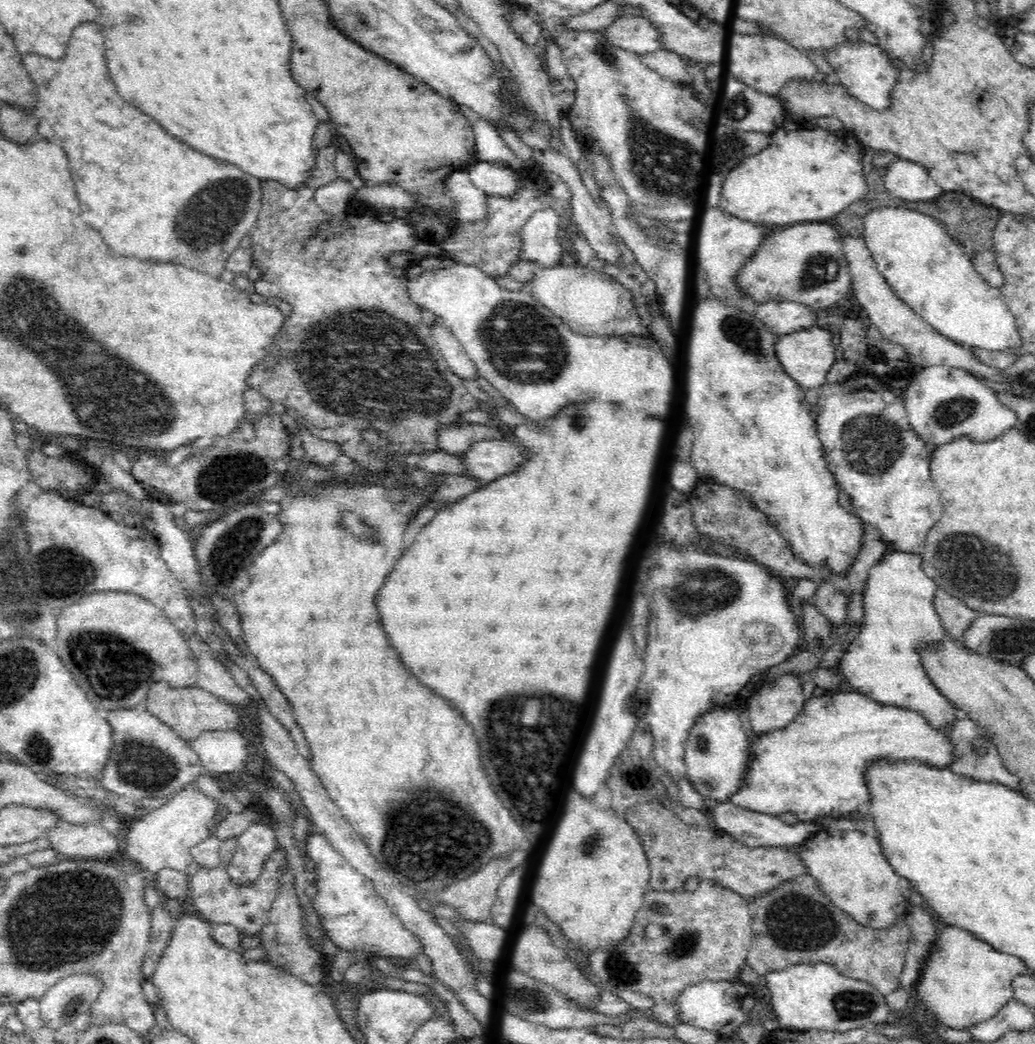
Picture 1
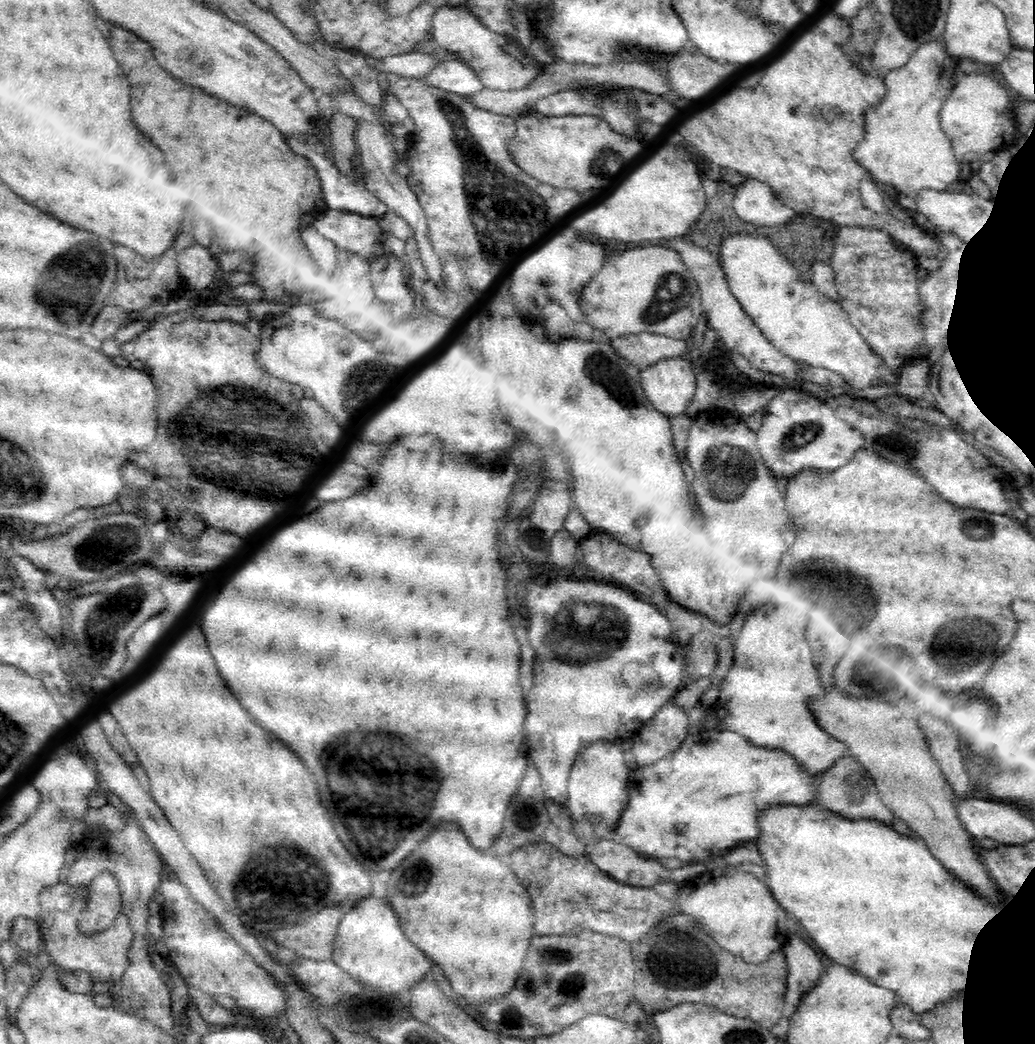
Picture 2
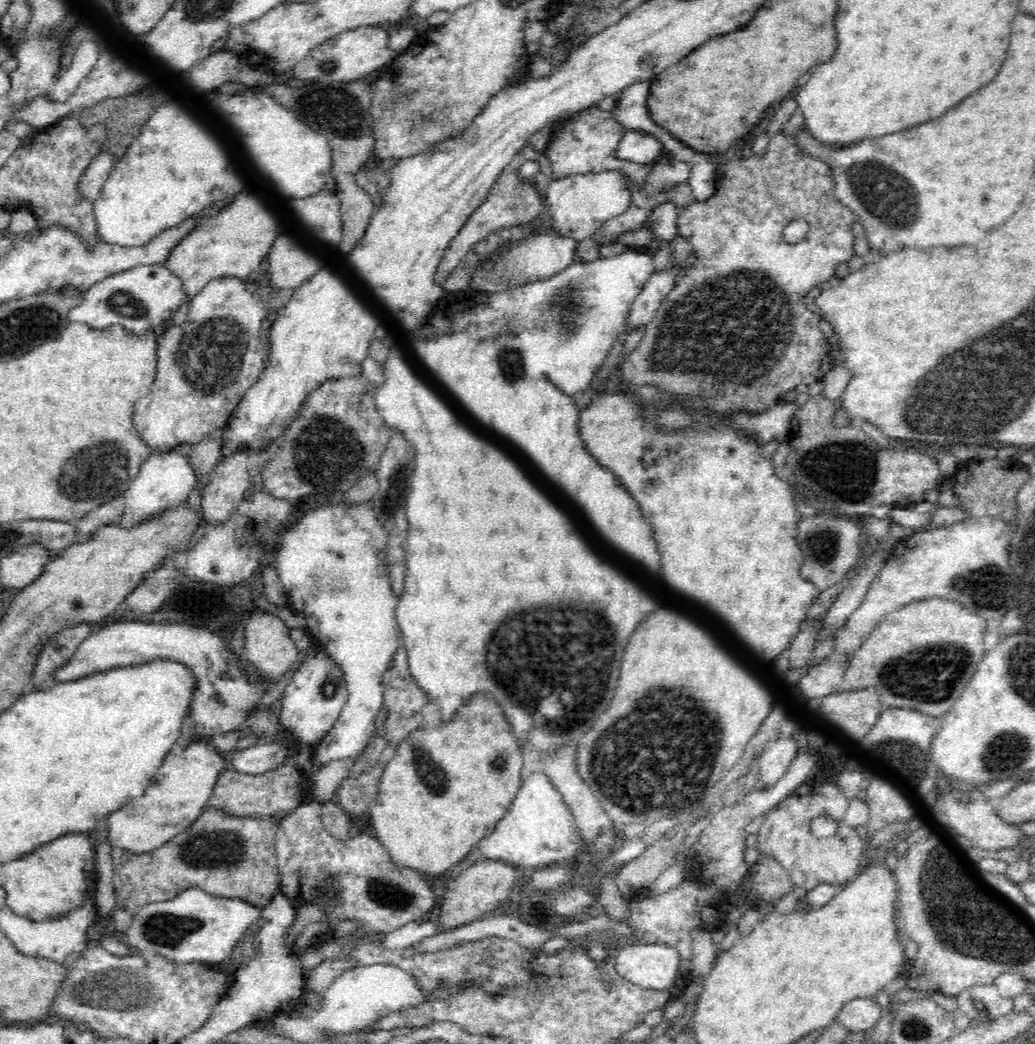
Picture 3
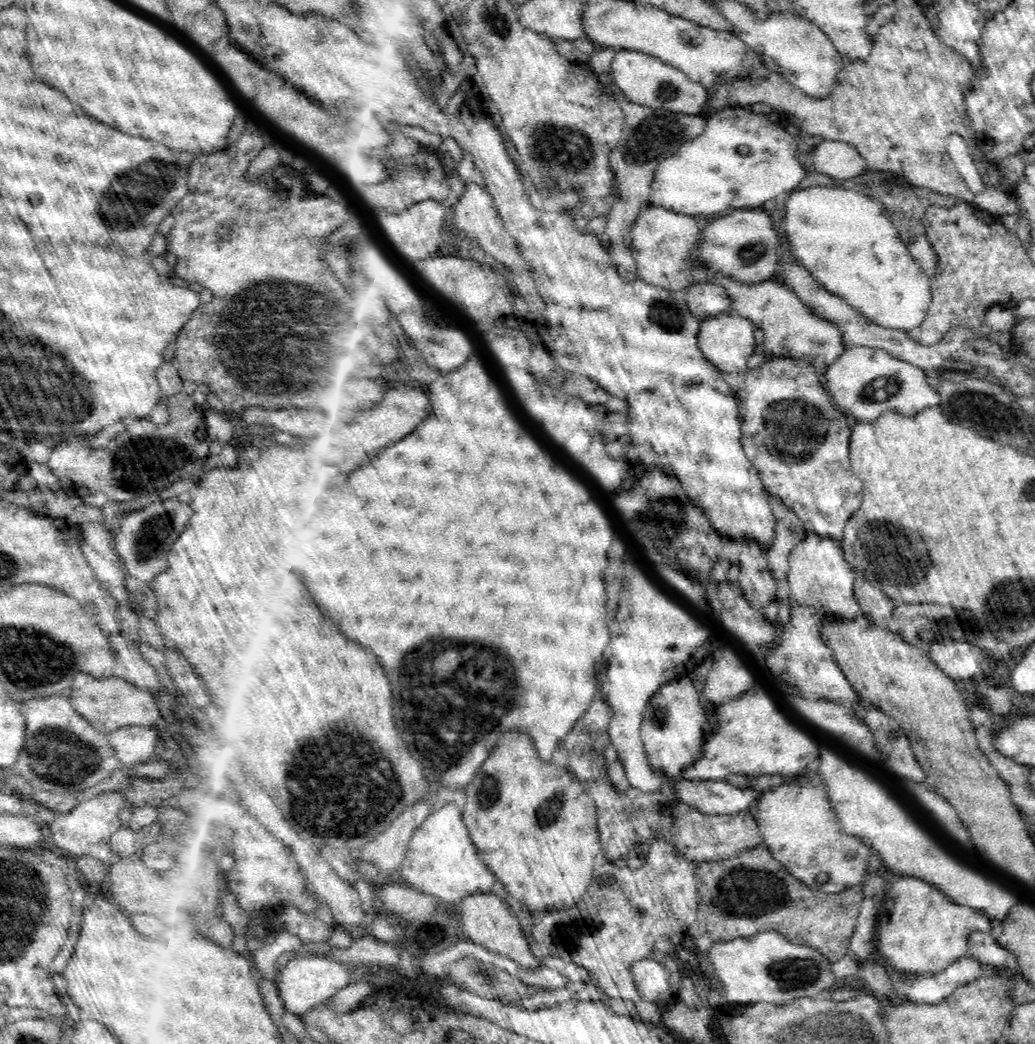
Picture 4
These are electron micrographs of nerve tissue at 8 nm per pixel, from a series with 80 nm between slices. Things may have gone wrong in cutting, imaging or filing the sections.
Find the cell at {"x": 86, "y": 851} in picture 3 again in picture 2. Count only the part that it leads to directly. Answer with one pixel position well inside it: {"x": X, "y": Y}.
{"x": 844, "y": 1018}

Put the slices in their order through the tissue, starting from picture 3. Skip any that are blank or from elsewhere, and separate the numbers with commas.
3, 4, 1, 2

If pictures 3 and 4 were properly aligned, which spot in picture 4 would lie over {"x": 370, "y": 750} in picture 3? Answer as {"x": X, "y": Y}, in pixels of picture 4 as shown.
{"x": 613, "y": 785}

